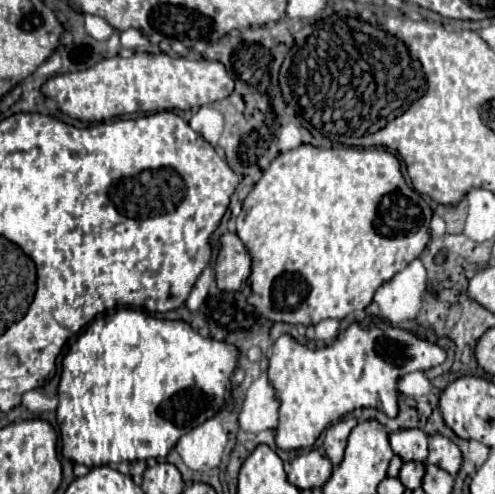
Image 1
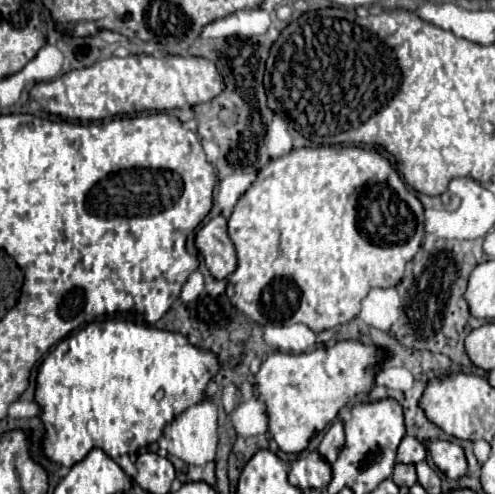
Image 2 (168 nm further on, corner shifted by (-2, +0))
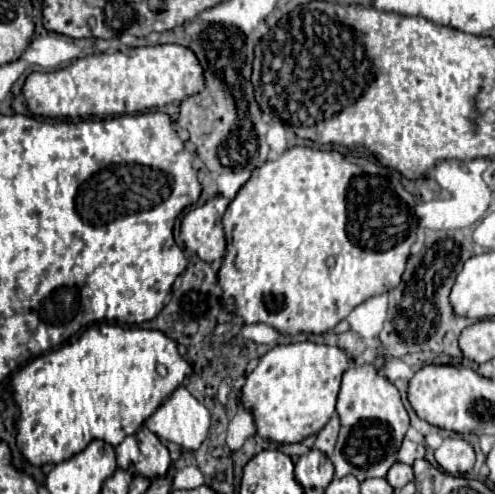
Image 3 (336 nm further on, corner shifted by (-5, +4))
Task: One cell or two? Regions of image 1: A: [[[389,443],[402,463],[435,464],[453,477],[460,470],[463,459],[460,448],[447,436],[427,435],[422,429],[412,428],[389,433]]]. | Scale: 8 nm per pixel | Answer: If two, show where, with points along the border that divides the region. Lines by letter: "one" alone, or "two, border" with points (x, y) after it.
A: two, border (429, 435), (428, 455), (425, 462)

